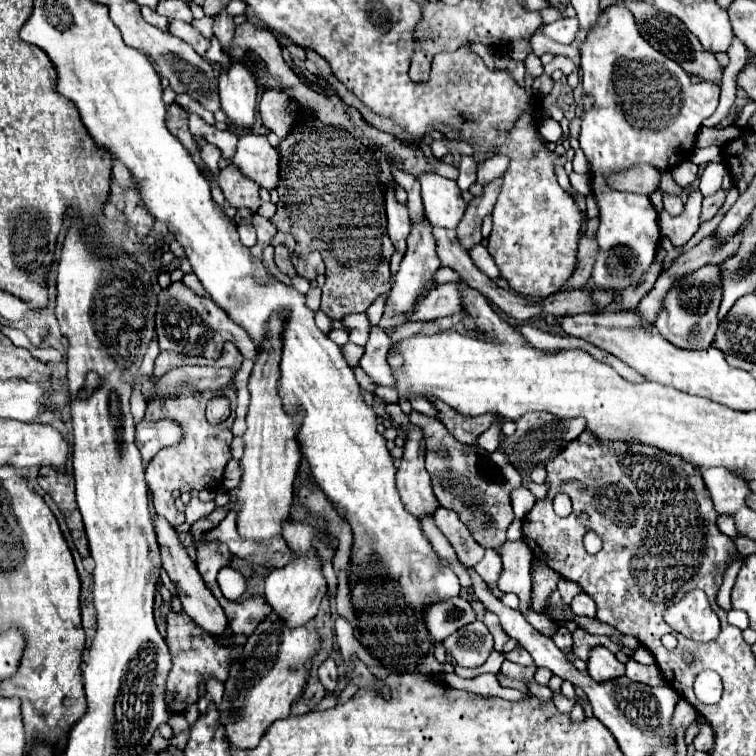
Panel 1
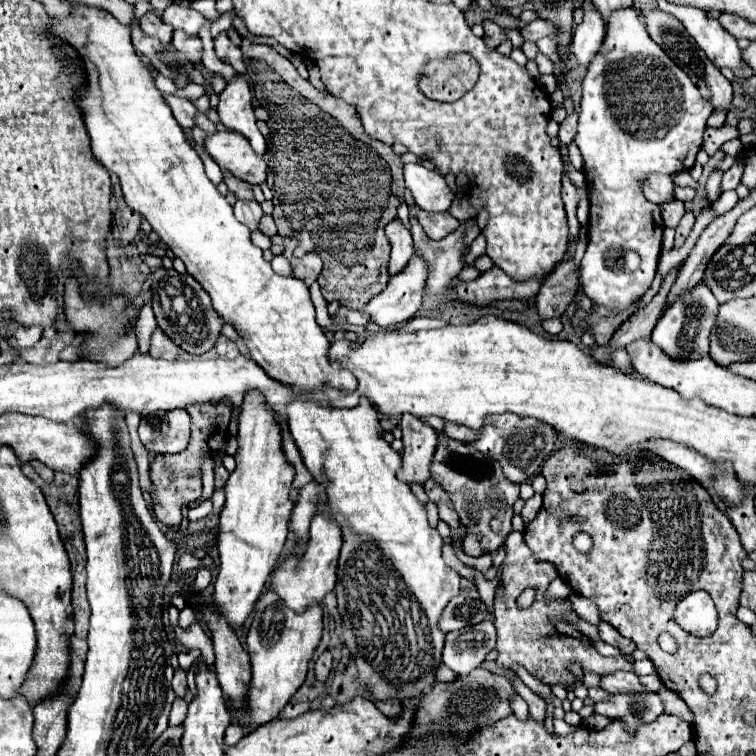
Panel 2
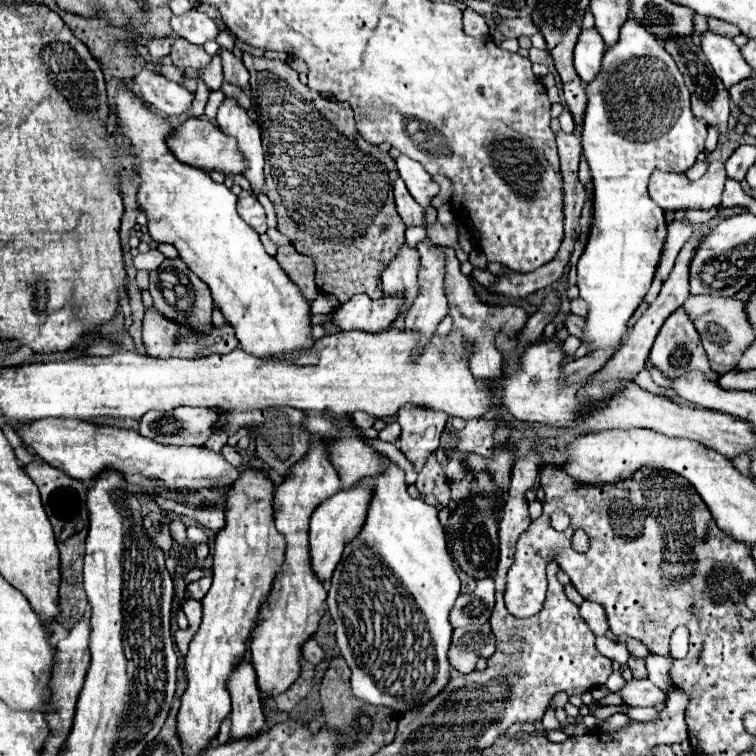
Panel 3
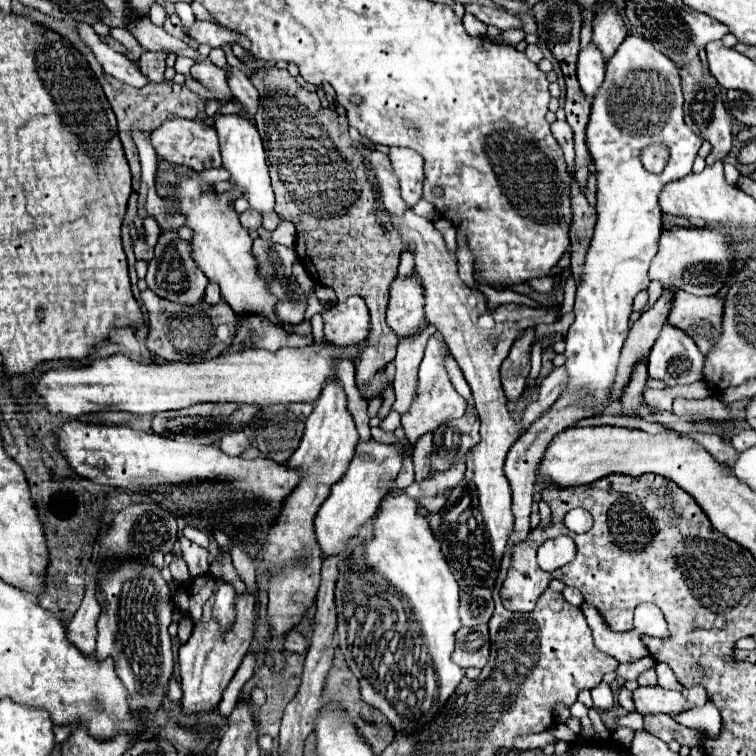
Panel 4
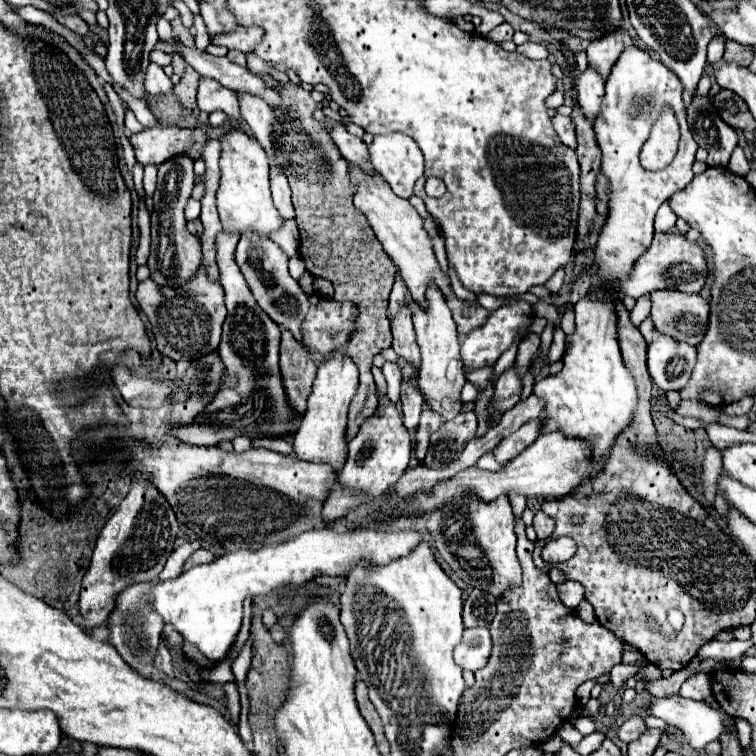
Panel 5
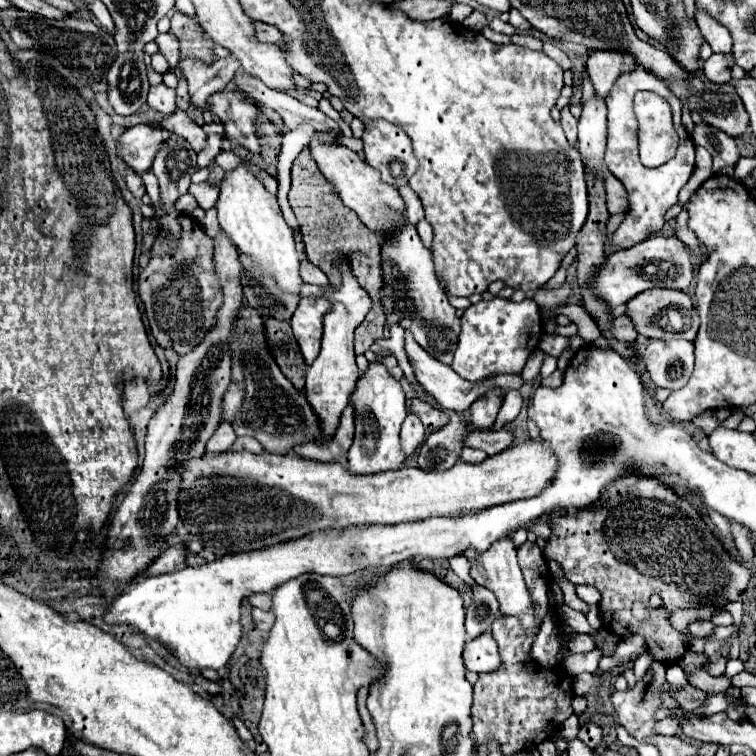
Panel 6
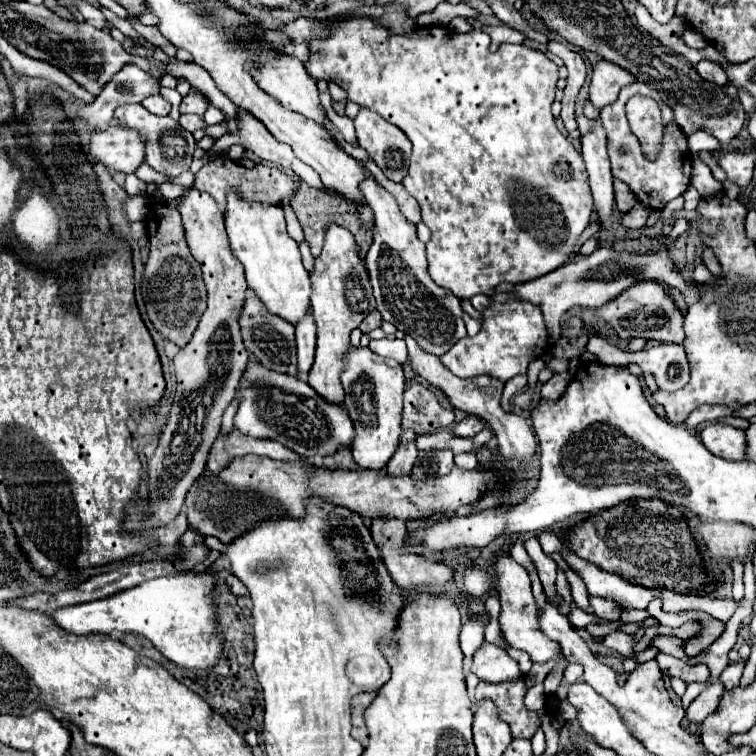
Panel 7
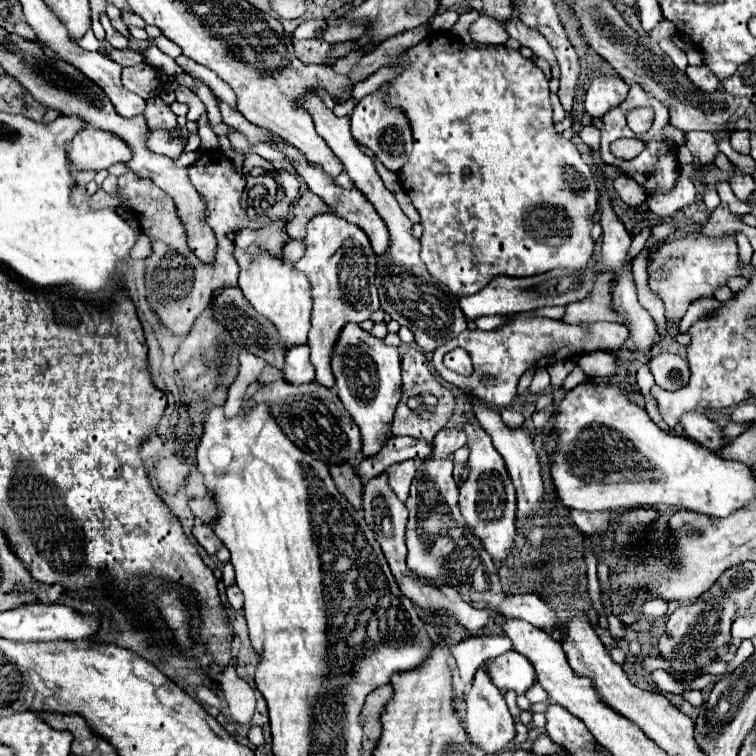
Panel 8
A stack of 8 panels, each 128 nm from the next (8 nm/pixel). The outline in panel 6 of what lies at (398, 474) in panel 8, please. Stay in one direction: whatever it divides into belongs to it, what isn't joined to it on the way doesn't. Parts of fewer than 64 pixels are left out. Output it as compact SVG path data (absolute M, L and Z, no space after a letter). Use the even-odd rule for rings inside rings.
M408 414L404 424L402 424L402 432L400 432L402 450L404 450L406 458L410 458L416 452L416 448L424 442L424 438L426 438L426 432L424 432L422 422L416 416Z

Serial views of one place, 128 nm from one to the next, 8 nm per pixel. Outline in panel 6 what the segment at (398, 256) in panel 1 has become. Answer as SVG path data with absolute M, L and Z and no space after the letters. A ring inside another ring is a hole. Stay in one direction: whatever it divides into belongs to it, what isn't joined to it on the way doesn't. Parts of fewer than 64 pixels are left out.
M409 330L405 331L405 344L404 349L408 354L408 360L414 368L414 374L416 374L416 380L420 382L420 386L432 394L436 398L436 402L442 406L442 408L448 408L448 410L454 410L458 414L462 414L464 410L470 408L470 404L482 396L486 396L488 392L492 390L500 390L502 396L506 396L510 390L516 390L522 386L522 380L520 376L490 376L490 378L484 378L480 382L468 382L464 378L460 378L448 364L442 364L440 360L436 360L434 356L430 356L424 348L420 348L420 344L416 344L412 334Z

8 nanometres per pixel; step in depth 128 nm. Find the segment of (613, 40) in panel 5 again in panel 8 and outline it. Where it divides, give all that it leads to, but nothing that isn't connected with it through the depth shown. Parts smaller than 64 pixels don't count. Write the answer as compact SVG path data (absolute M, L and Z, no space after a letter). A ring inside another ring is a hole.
M598 76L586 90L586 114L590 118L602 118L612 108L620 106L628 94L628 84L622 78Z

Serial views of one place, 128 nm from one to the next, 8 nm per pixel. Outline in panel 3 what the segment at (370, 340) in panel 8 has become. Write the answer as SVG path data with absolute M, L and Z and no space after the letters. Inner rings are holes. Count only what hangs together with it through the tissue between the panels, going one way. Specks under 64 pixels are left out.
M368 476L360 482L356 482L352 488L336 492L332 498L324 500L310 520L310 548L312 548L312 566L316 568L316 576L320 580L328 580L336 568L336 564L342 558L344 548L360 534L364 520L368 516L368 504L374 494L378 476Z

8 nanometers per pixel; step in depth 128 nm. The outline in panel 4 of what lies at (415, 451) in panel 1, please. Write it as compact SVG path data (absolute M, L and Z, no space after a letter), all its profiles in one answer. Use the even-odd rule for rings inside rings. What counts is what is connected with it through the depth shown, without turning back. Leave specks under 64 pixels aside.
M436 334L430 336L424 352L424 360L420 364L420 384L418 384L418 400L412 404L410 412L402 414L402 428L406 438L414 444L422 434L434 432L442 422L448 422L452 418L460 418L466 412L466 400L454 390L448 370L446 370L446 344Z

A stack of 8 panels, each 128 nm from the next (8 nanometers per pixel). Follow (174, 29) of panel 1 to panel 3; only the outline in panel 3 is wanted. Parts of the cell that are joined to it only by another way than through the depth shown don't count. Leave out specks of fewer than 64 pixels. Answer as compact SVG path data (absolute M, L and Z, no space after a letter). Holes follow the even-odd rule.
M178 38L170 50L170 58L174 62L174 66L178 66L180 70L184 68L206 68L210 64L210 56L204 52L202 46L194 46L188 44L184 38Z

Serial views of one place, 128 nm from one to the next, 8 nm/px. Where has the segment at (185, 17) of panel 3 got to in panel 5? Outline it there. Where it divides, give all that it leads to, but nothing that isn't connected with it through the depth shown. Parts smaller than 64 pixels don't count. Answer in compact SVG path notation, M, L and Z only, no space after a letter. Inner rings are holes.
M240 26L236 28L236 32L228 32L228 36L216 36L216 40L212 40L214 44L226 46L226 48L236 48L242 52L250 52L254 50L264 38L264 30L260 26Z

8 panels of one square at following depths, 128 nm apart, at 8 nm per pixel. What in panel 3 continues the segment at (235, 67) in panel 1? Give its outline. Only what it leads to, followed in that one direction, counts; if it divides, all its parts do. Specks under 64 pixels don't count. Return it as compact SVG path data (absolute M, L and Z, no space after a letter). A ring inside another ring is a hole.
M226 98L220 104L216 124L224 134L234 136L238 140L238 150L242 152L242 156L246 160L246 170L242 172L242 176L250 182L252 192L256 196L264 194L266 192L266 184L264 184L264 150L262 150L258 124L248 118L246 110L240 108L236 104L236 100L230 100L230 98Z

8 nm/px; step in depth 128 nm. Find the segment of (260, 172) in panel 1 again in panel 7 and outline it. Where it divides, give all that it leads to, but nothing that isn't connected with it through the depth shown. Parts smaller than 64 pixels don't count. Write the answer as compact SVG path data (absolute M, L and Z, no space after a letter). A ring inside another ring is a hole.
M110 126L106 130L94 132L86 154L100 160L110 172L134 172L144 160L144 140L136 136L130 128Z

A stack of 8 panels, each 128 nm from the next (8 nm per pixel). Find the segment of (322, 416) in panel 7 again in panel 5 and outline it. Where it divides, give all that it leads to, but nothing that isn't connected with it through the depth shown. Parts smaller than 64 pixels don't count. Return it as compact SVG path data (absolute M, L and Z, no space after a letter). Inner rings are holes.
M218 232L214 244L220 282L226 292L228 308L218 354L226 364L226 374L236 376L238 382L236 386L220 386L220 392L216 394L214 402L204 410L204 416L200 416L200 420L196 420L192 428L184 428L184 432L174 432L172 436L182 440L184 444L214 446L220 440L234 440L236 436L282 438L294 434L302 418L288 402L278 368L280 326L266 316L266 312L256 304L256 300L252 300L252 292L248 292L246 280L242 272L236 268L234 250L238 244L238 236Z

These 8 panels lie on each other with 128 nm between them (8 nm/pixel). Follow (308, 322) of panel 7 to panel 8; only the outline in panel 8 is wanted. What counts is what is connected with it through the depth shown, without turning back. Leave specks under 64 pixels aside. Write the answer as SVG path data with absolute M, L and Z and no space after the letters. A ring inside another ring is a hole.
M308 346L292 348L292 352L286 354L286 362L284 362L282 372L284 372L284 380L294 386L314 382L314 366L310 364Z

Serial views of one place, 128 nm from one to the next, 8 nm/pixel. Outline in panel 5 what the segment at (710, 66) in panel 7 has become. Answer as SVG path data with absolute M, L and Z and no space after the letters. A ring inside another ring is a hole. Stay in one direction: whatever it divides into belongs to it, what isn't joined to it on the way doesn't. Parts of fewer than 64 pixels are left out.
M726 40L726 50L724 50L724 62L728 64L738 64L738 66L748 66L752 60L752 52L738 42Z

